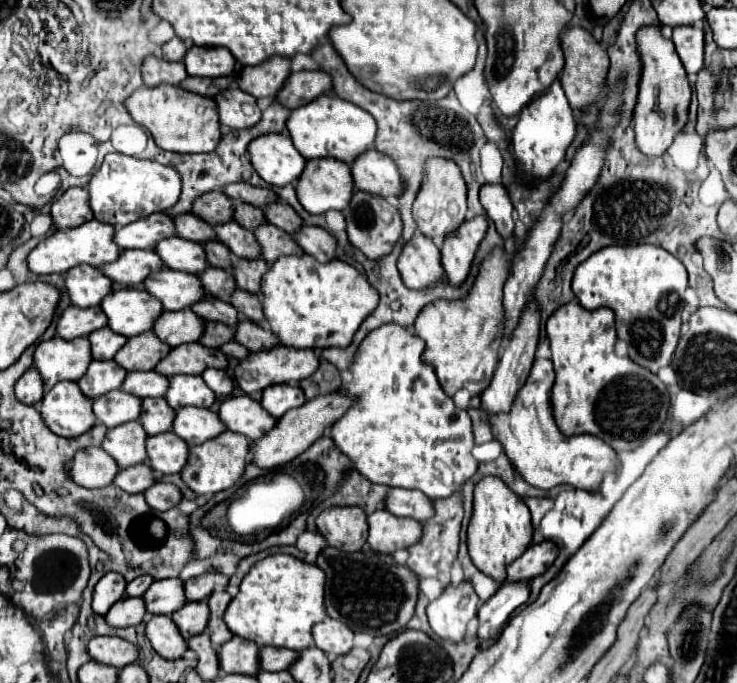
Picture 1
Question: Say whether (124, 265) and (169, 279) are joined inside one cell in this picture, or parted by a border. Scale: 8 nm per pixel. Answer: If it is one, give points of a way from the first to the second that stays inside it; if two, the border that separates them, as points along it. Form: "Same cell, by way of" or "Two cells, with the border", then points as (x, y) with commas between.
Two cells, with the border (141, 287), (142, 283), (145, 281), (145, 278), (149, 274), (152, 274), (157, 270), (162, 270), (166, 268)

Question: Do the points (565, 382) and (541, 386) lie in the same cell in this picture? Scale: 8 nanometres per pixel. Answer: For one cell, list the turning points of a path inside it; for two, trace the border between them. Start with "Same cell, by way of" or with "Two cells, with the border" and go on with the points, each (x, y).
Two cells, with the border (550, 359), (556, 376), (553, 389), (551, 390), (551, 402), (553, 403), (557, 426), (561, 429), (561, 432), (565, 436), (594, 434), (612, 447)

